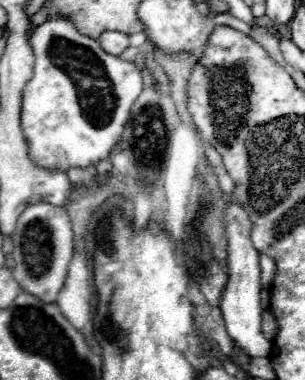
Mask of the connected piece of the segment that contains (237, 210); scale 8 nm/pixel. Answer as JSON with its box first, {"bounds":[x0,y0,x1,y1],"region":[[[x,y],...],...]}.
{"bounds":[220,202,272,356],"region":[[[230,202],[226,208],[226,236],[228,236],[228,268],[230,278],[222,294],[220,310],[226,322],[228,336],[232,338],[234,346],[246,352],[248,356],[268,356],[272,342],[266,340],[260,332],[260,266],[258,266],[258,252],[250,242],[250,220],[248,214],[242,210],[242,206]]]}

